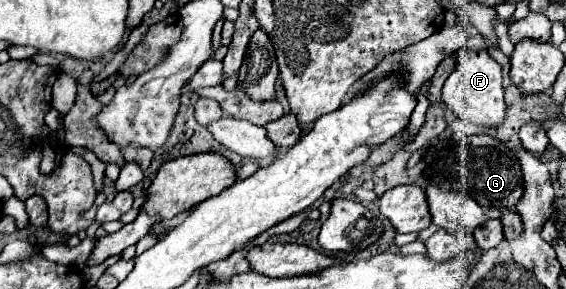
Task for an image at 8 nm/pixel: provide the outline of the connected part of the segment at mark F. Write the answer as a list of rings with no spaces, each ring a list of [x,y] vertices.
[[[465,46],[457,54],[455,70],[443,84],[443,102],[457,118],[477,126],[499,126],[505,118],[503,86],[501,86],[501,64],[495,62],[487,48]]]

